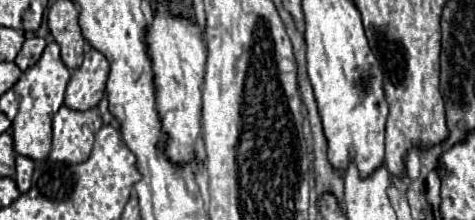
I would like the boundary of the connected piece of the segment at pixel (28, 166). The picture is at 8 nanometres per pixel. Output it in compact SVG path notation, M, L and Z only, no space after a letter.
M16 156L16 184L20 192L28 192L30 190L30 180L32 180L32 172L34 172L34 160L28 156Z

